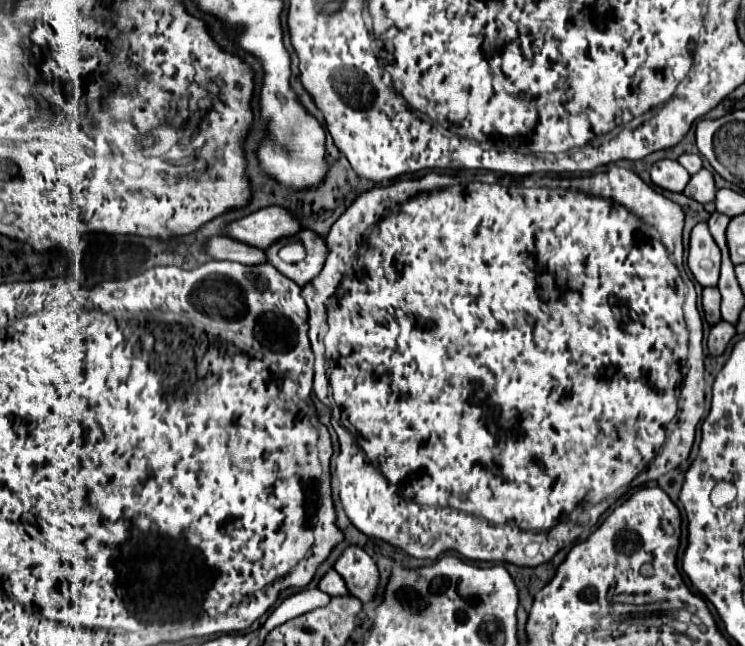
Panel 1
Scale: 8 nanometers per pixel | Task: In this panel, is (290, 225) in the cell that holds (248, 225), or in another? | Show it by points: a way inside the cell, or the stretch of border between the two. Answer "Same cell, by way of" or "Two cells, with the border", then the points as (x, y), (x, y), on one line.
Same cell, by way of (269, 232)

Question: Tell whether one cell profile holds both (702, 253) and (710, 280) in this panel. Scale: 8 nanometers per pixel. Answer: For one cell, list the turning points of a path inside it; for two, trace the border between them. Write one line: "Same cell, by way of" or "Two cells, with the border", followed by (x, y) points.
Same cell, by way of (694, 266)

